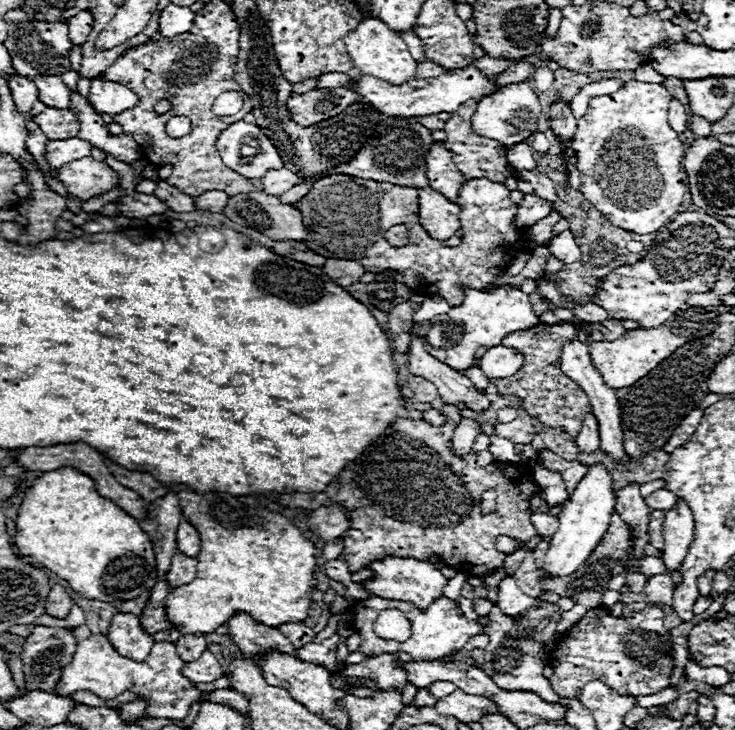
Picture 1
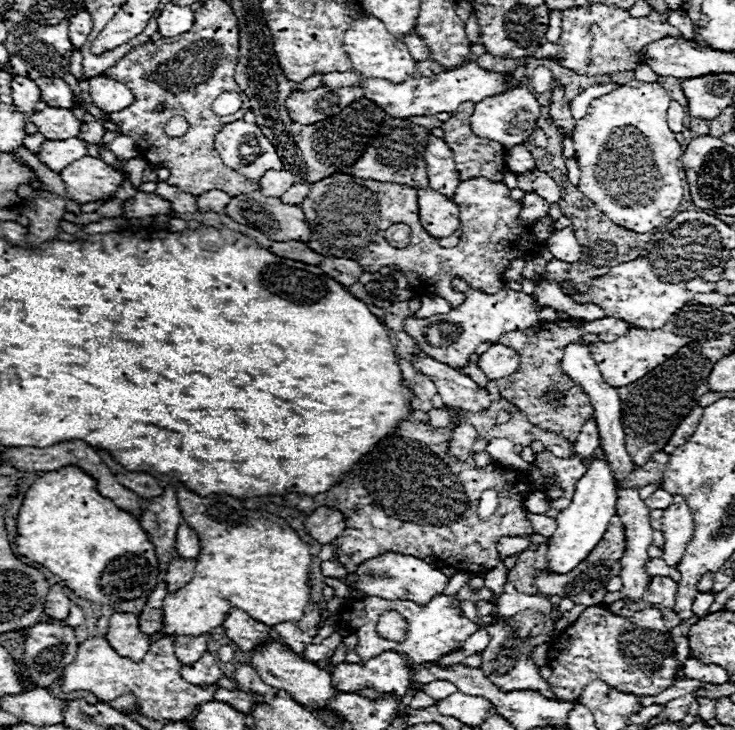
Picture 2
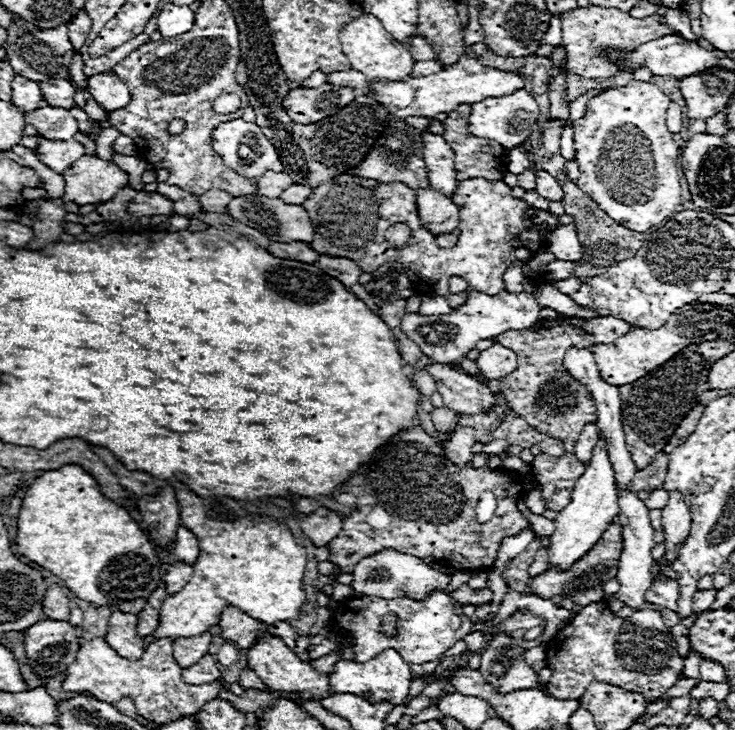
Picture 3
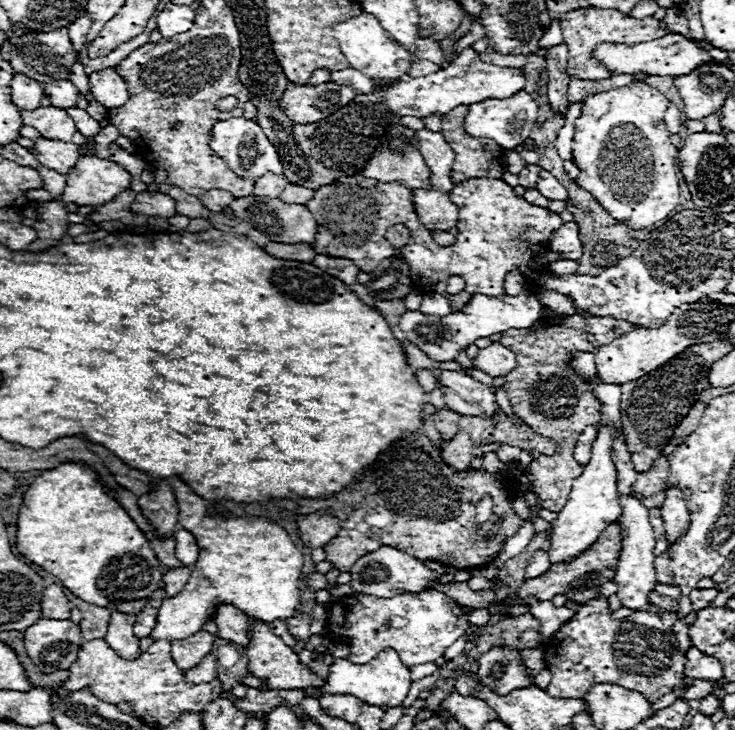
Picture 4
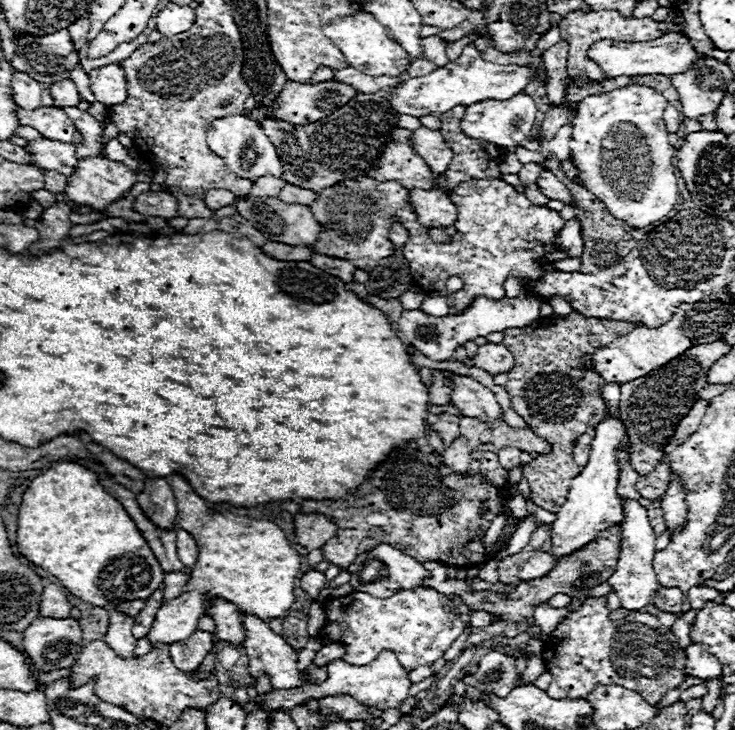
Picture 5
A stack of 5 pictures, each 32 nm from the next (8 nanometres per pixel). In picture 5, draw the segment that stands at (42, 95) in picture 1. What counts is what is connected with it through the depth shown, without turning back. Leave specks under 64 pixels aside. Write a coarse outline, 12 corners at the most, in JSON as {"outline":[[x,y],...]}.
{"outline":[[72,80],[46,86],[54,106],[78,106],[80,94]]}

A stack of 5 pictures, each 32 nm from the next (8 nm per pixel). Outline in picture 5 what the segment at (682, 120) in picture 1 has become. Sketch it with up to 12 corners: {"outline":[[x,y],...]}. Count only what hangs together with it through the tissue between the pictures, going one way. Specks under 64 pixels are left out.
{"outline":[[670,106],[664,112],[668,132],[678,132],[682,114]]}

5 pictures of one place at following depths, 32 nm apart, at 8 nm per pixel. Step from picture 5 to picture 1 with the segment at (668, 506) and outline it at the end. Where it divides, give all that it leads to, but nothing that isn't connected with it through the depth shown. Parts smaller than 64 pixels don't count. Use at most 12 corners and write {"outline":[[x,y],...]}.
{"outline":[[680,498],[664,516],[664,564],[680,570],[694,540],[692,510]]}

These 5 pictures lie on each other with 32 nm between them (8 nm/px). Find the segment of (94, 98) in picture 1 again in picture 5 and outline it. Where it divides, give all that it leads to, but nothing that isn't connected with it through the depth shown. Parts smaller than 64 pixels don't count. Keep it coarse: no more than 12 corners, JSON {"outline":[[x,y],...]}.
{"outline":[[118,64],[92,70],[92,94],[104,106],[128,98]]}

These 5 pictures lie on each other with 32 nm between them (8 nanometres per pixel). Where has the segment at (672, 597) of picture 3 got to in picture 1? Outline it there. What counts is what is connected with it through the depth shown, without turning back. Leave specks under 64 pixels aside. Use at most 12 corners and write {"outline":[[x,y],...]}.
{"outline":[[666,574],[650,576],[642,594],[620,588],[620,602],[672,606],[674,584]]}

